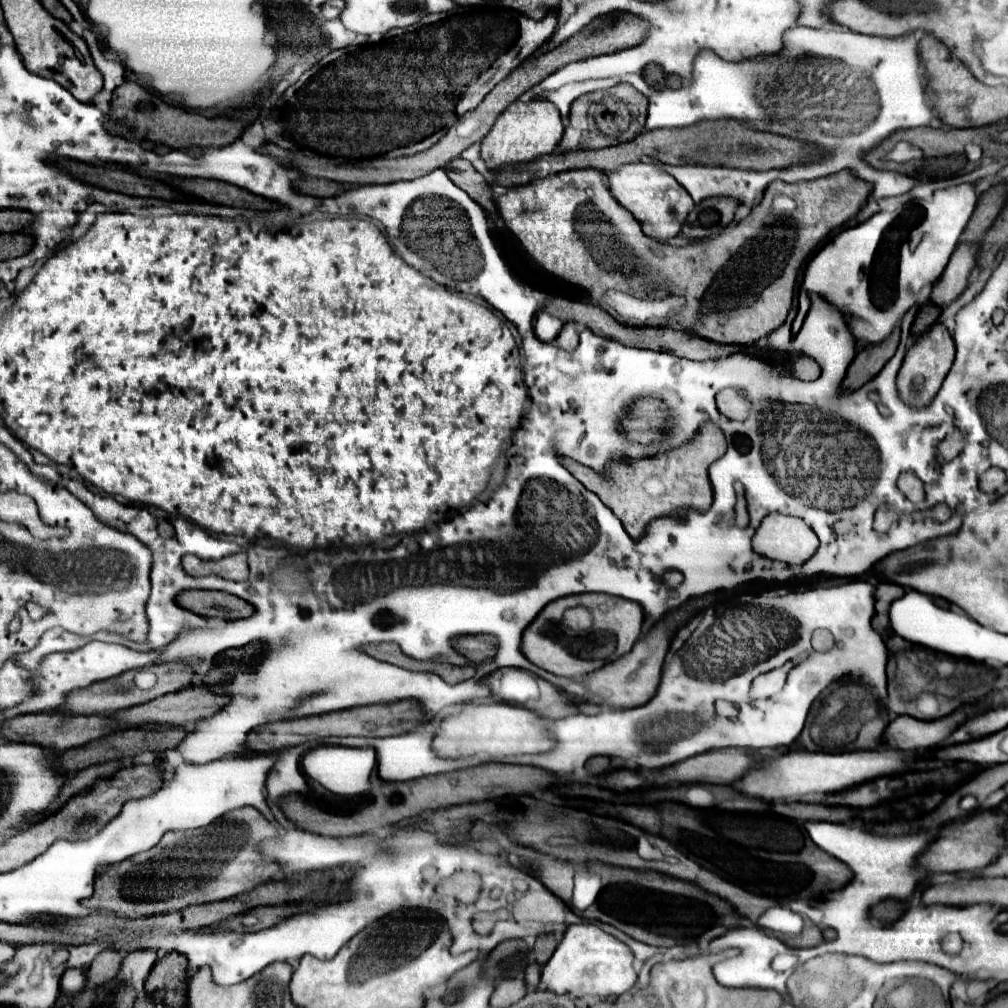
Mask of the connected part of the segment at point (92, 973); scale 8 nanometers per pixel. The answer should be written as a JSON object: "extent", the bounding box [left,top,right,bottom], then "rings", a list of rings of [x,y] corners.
{"extent":[86,950,126,986],"rings":[[[116,950],[100,952],[100,956],[96,956],[96,960],[90,964],[90,968],[86,972],[88,984],[102,986],[102,984],[110,982],[112,978],[116,978],[118,970],[120,970],[120,962],[124,956],[126,956],[124,952],[116,952]]]}

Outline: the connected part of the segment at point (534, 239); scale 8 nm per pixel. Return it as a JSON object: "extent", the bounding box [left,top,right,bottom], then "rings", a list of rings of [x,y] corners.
{"extent":[498,168,616,318],"rings":[[[574,168],[574,170],[566,170],[566,172],[560,172],[560,174],[554,174],[554,176],[548,176],[548,178],[542,178],[542,180],[534,180],[532,184],[528,186],[520,186],[516,190],[510,190],[506,192],[504,196],[498,198],[498,210],[506,222],[506,226],[514,232],[514,236],[522,242],[522,246],[526,248],[526,252],[550,274],[554,274],[556,278],[572,284],[572,286],[578,286],[582,288],[594,304],[598,304],[602,310],[610,312],[614,318],[616,318],[616,312],[612,308],[608,308],[608,304],[604,304],[602,300],[602,294],[606,290],[606,272],[592,260],[592,254],[590,250],[586,248],[584,240],[578,236],[576,232],[576,216],[574,212],[578,210],[580,204],[588,202],[590,198],[594,198],[594,188],[602,188],[606,184],[606,176],[602,170],[596,170],[596,168]]]}

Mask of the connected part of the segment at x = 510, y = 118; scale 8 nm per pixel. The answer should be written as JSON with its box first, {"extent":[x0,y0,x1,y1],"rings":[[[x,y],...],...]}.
{"extent":[482,100,562,170],"rings":[[[516,100],[498,116],[492,130],[482,140],[482,160],[490,170],[532,162],[544,154],[552,154],[562,138],[562,132],[562,118],[560,112],[556,112],[554,104],[548,104],[546,100]]]}

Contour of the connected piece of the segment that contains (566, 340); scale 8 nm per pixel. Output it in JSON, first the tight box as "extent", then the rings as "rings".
{"extent":[556,322,578,352],"rings":[[[566,322],[566,324],[562,326],[556,342],[558,342],[558,346],[560,346],[562,350],[568,350],[568,352],[578,346],[578,332],[576,332],[574,322]]]}

